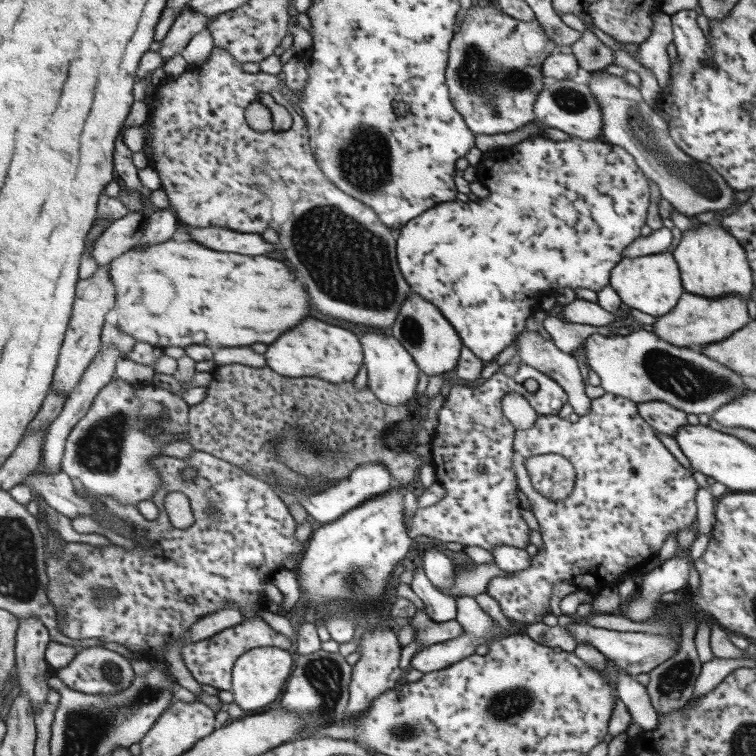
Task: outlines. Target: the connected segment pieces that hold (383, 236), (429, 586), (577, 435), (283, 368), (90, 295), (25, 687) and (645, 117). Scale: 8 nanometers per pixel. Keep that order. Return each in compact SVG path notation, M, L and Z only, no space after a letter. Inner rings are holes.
M215 47L211 52L209 60L205 64L199 64L197 67L191 67L183 74L176 78L167 76L164 82L155 86L155 91L150 96L147 134L151 138L152 155L149 156L149 165L153 166L163 181L163 189L169 195L171 208L177 214L183 225L191 227L207 227L209 225L217 225L225 227L237 232L263 234L267 228L271 228L279 232L280 242L279 248L286 252L287 258L291 260L291 264L297 270L299 280L303 280L303 284L307 284L307 288L311 288L311 298L315 300L315 306L335 318L347 320L347 322L357 322L357 324L367 324L367 326L393 326L398 319L399 312L405 304L405 300L412 294L412 286L408 283L406 276L402 273L398 261L398 238L393 236L393 229L389 228L380 218L378 213L371 206L363 204L363 201L357 200L350 193L343 192L341 188L337 188L332 180L322 170L322 166L318 164L318 159L314 156L314 150L311 149L309 130L307 124L301 117L301 114L295 110L294 104L287 101L285 94L281 92L283 82L279 76L267 74L265 72L247 73L241 68L241 62L233 58L231 52L221 50ZM259 92L267 92L273 96L274 100L286 108L292 115L292 126L286 131L269 130L267 132L257 132L249 126L247 122L246 110L249 104L257 100Z
M424 566L414 568L415 578L410 583L411 588L423 602L427 604L427 614L435 622L449 622L455 620L457 616L457 597L455 595L447 595L433 586L433 582L429 580Z
M605 392L600 397L593 396L591 404L590 414L579 417L577 422L541 415L532 428L515 434L517 480L537 518L545 548L531 556L531 568L493 578L487 594L497 600L511 622L524 627L541 623L543 616L551 613L549 600L553 584L567 583L594 596L601 588L621 582L621 574L629 574L637 570L637 566L643 566L641 562L649 561L669 534L694 525L699 484L657 440L652 426L640 417L637 403Z
M315 318L305 320L299 328L295 328L295 332L287 332L287 336L283 336L283 340L277 340L265 356L267 364L283 376L314 377L330 384L353 381L366 362L363 343L357 334Z
M101 267L88 279L78 282L77 298L75 308L71 317L70 326L67 329L62 351L58 359L58 368L54 375L53 388L58 392L64 392L70 396L74 389L80 384L83 374L90 368L91 362L100 354L103 345L103 324L106 322L107 314L115 308L117 295L115 295L115 283L111 279L109 267Z
M27 618L27 620L20 621L16 646L17 666L15 671L20 683L19 693L27 696L33 702L33 709L35 708L35 710L37 710L39 704L47 702L49 692L51 692L47 678L54 674L54 669L46 659L49 644L51 644L51 634L49 634L49 629L43 624L43 621L39 620L39 618Z
M605 69L591 71L581 77L603 108L603 134L607 142L626 150L659 189L660 198L667 200L674 210L693 218L701 212L725 210L735 202L735 190L712 170L709 164L686 156L667 136L667 124L639 96L637 87L629 85L623 77L607 73Z

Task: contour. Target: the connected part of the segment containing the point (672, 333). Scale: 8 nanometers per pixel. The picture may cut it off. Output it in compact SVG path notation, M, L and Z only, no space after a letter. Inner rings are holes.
M689 292L681 293L675 306L663 316L656 317L652 324L653 333L667 344L683 348L698 348L705 344L713 344L725 340L733 332L738 331L747 321L747 300L741 296L721 296L721 298L705 298Z

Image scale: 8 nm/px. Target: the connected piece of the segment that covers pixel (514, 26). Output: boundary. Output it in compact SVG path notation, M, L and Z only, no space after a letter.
M477 5L469 8L467 14L459 24L458 32L451 41L450 62L446 70L447 86L450 88L451 100L455 108L465 117L469 128L475 134L501 134L501 132L513 132L513 130L517 130L517 128L521 128L521 126L525 126L525 124L535 120L537 118L535 116L535 101L537 101L539 93L545 87L545 84L543 84L543 76L545 76L543 74L543 63L545 63L545 59L549 58L551 53L557 51L560 51L557 43L551 37L547 36L547 32L545 32L545 28L541 26L539 20L521 21L513 16L509 16L509 14L504 14L501 10L497 10L497 8L493 8L490 5L485 8Z

